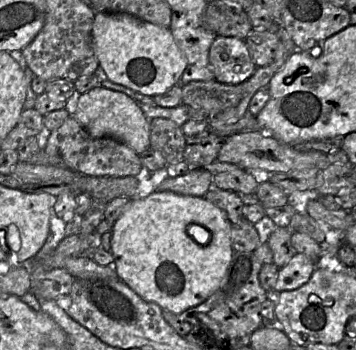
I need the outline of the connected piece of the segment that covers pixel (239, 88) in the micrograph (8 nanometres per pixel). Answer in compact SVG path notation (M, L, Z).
M280 40L275 57L272 63L267 66L257 67L253 75L240 84L224 84L216 80L211 81L191 81L182 86L182 104L186 106L200 106L207 112L209 122L215 124L231 124L242 118L248 111L249 102L252 96L268 84L274 74L285 64L292 52Z

